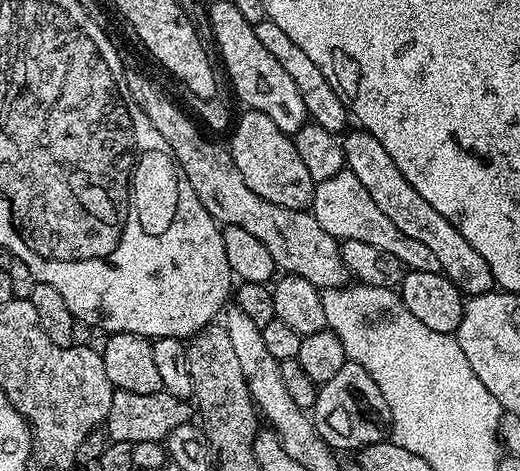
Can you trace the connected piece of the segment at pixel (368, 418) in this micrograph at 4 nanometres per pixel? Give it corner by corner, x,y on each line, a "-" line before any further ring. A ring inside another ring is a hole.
345,361
342,371
325,385
319,386
316,402
310,411
318,435
333,451
353,449
359,451
389,436
392,416
378,391
378,383
370,379
370,371
353,361

